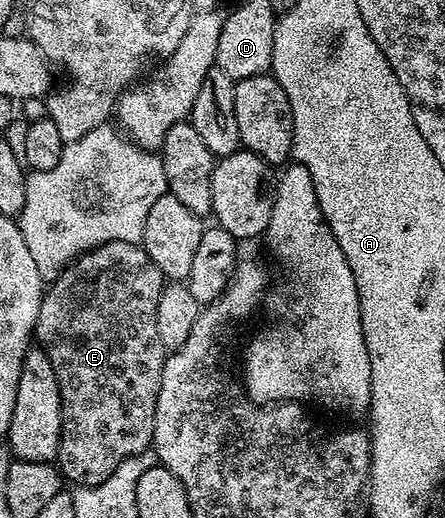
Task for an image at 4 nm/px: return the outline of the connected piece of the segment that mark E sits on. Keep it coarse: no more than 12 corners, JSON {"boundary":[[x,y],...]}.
{"boundary":[[137,243],[78,256],[33,338],[57,466],[95,487],[154,441],[164,277]]}

